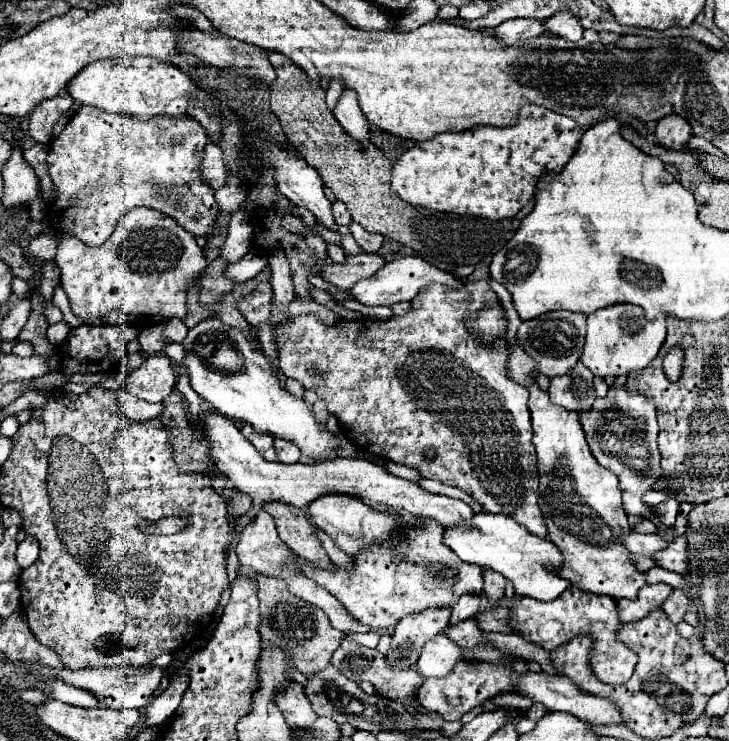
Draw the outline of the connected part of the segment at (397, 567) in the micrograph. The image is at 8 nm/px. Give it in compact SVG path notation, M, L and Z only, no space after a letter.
M426 520L422 526L406 524L404 530L408 532L408 542L392 550L392 554L388 548L368 548L352 556L352 572L342 572L340 568L314 570L302 558L298 562L304 574L336 596L358 622L382 632L392 630L406 614L424 612L426 608L450 608L462 594L480 596L484 588L482 568L460 562L452 554L444 544L444 528L438 522Z

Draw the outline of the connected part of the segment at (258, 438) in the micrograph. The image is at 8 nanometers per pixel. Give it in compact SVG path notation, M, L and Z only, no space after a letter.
M242 424L242 426L240 426L240 432L244 434L244 438L248 438L248 440L256 446L256 450L266 452L268 448L272 448L274 438L272 438L272 436L268 436L268 434L260 434L260 432L256 432L250 424Z

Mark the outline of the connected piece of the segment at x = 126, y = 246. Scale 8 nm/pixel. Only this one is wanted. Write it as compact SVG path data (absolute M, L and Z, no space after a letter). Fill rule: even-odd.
M146 206L132 208L126 212L116 226L116 230L110 234L110 238L100 246L88 246L80 242L80 238L56 232L56 260L60 268L60 280L62 288L70 298L72 312L88 326L100 326L100 324L128 324L136 326L138 330L150 328L154 324L166 322L170 318L184 320L186 316L186 284L200 274L208 262L204 258L204 252L196 244L196 238L186 232L174 218L164 216L158 210L150 210Z

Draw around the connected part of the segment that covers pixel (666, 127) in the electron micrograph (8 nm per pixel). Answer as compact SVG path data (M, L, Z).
M676 114L664 116L656 124L658 142L670 150L682 150L688 144L690 136L692 136L692 128L682 116L676 116Z

